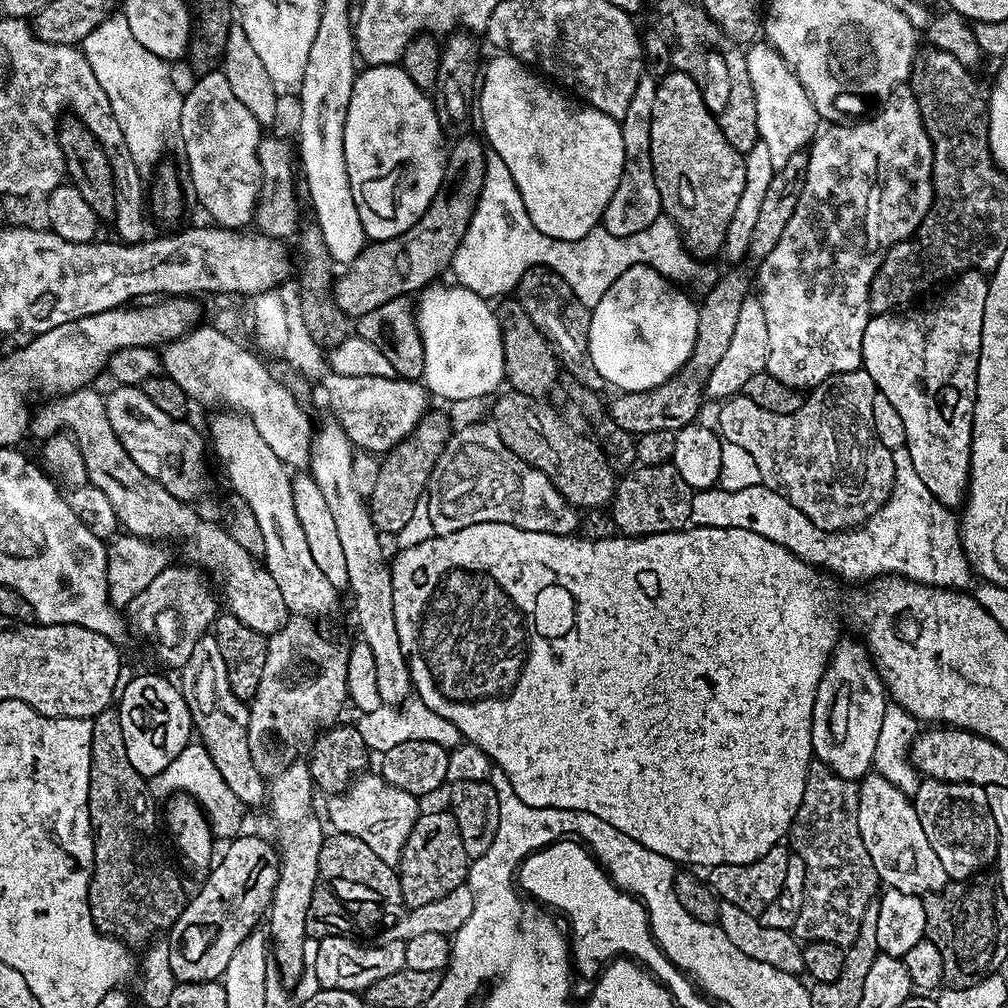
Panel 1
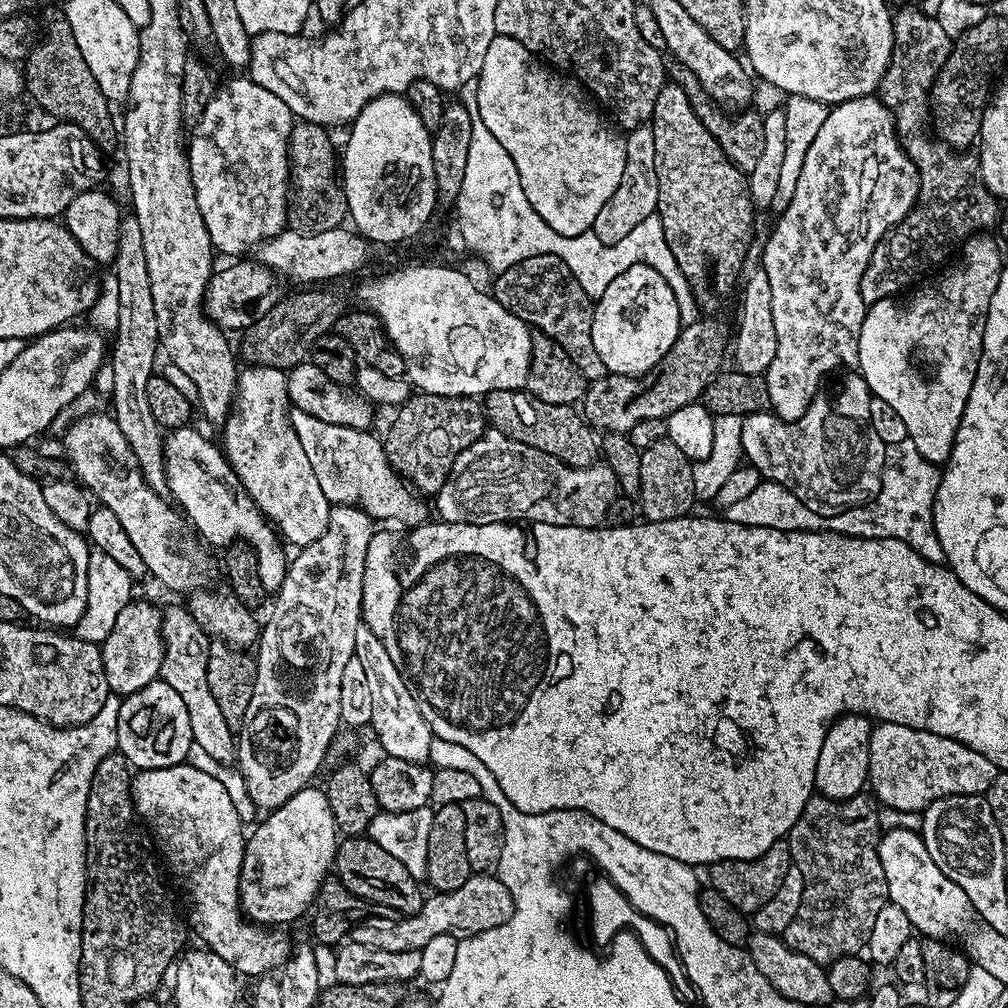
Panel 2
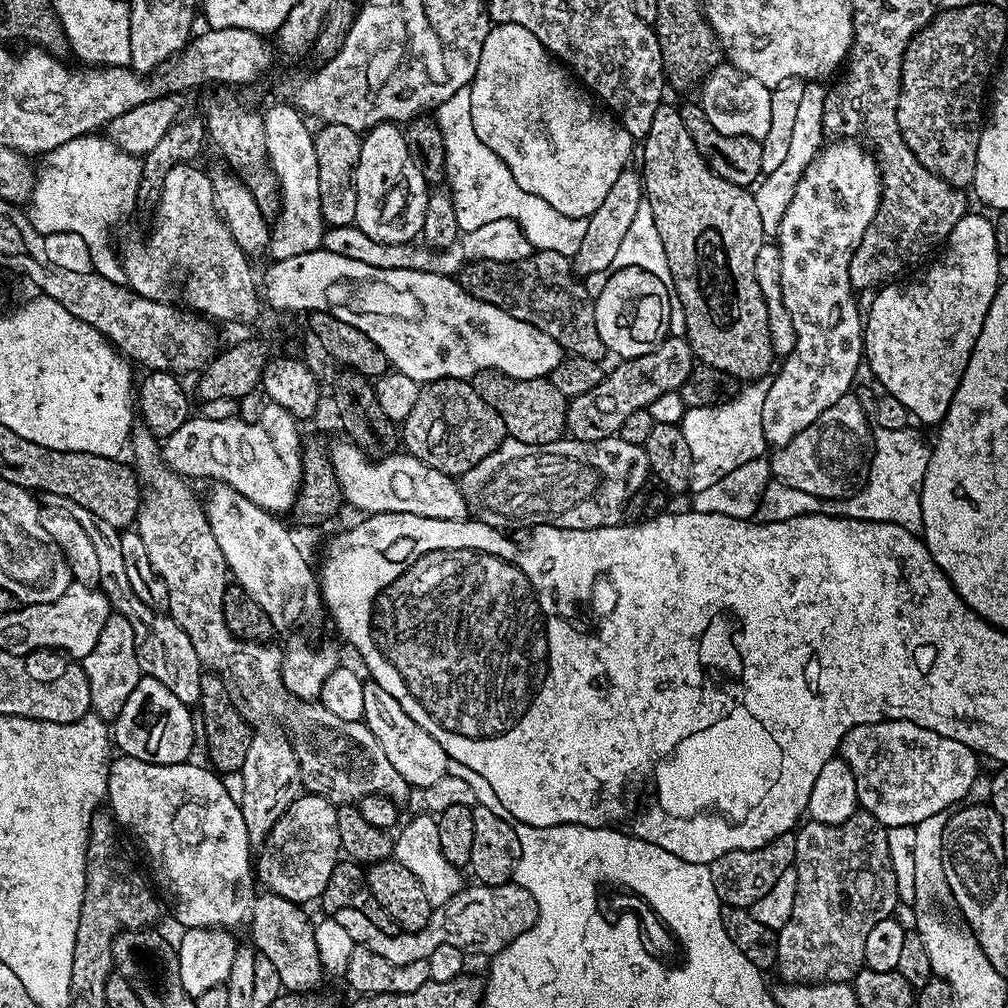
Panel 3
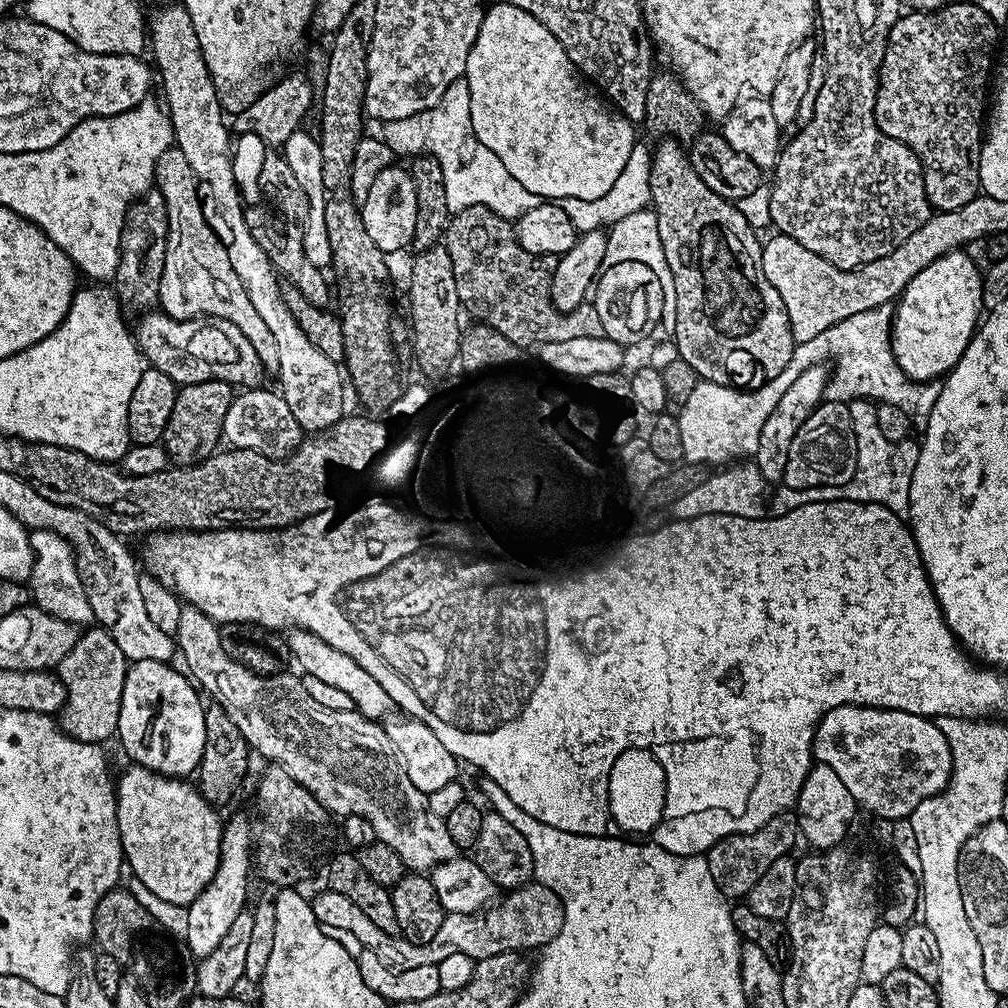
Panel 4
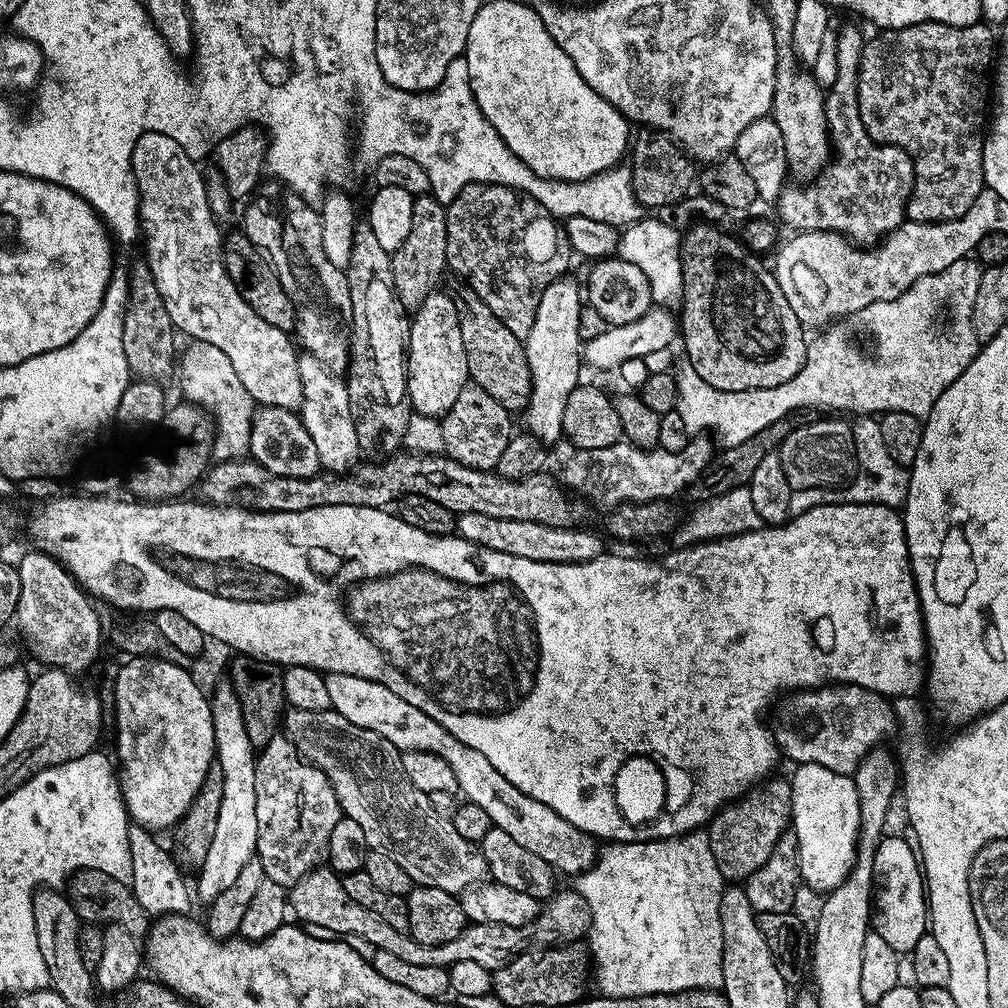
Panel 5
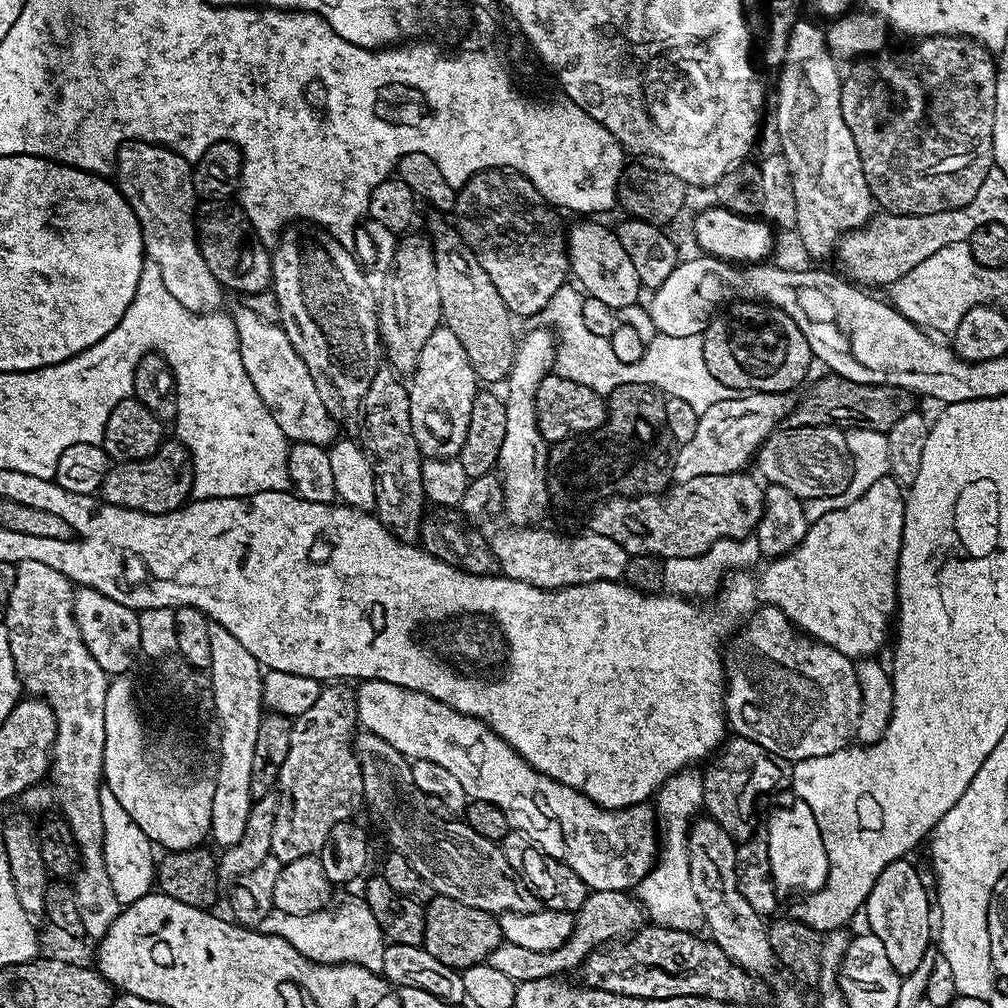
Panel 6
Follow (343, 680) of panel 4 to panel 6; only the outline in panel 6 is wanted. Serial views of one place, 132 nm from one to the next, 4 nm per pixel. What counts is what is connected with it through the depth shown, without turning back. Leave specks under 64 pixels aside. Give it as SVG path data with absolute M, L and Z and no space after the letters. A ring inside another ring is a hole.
M366 680L359 683L357 688L357 692L354 692L354 703L356 705L357 721L359 727L363 729L363 731L372 732L378 738L390 742L390 746L394 746L394 750L398 750L401 757L407 758L409 761L425 760L426 762L434 762L438 766L450 770L450 774L454 774L454 778L458 778L458 783L462 785L462 790L468 795L469 800L490 802L494 806L501 808L506 814L509 825L511 825L515 831L527 836L541 852L545 852L550 858L561 860L566 866L570 866L570 870L574 870L574 874L578 874L578 878L582 878L582 882L589 890L594 892L627 893L629 890L635 889L637 885L639 885L640 879L642 879L642 877L650 871L653 864L656 863L658 859L658 828L652 825L652 812L648 809L649 805L647 803L635 804L633 808L625 808L623 810L613 810L611 808L598 806L590 798L583 796L578 790L574 790L565 784L560 784L557 780L551 780L546 774L542 774L536 768L530 767L527 759L521 756L517 749L512 748L509 741L505 739L501 733L492 731L488 725L484 724L478 718L464 716L458 710L451 708L447 703L443 704L434 698L430 698L430 694L406 690L406 686L394 686L394 682L382 682L381 680Z

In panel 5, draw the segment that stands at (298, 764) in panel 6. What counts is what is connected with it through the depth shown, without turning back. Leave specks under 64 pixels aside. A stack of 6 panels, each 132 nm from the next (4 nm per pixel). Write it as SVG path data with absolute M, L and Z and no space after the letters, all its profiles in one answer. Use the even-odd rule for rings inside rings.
M271 751L259 753L256 762L256 797L258 798L258 838L255 859L262 862L265 877L285 886L298 883L306 874L321 867L329 859L330 834L342 817L334 786L320 768L272 768Z

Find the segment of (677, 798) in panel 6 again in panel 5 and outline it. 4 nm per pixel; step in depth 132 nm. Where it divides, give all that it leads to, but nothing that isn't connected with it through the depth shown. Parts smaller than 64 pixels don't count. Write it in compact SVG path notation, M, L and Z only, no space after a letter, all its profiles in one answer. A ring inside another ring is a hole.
M704 830L671 836L669 840L636 839L632 844L609 843L595 864L575 877L575 891L586 902L592 921L586 933L596 988L609 1000L632 996L670 996L689 990L716 990L722 985L722 918L720 894L726 881L710 854Z

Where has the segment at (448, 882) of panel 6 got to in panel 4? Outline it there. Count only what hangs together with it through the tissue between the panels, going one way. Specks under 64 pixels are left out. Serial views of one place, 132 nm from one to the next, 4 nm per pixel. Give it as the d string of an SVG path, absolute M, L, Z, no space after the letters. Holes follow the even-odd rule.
M184 606L181 610L181 617L178 619L178 628L174 637L175 647L184 655L183 667L186 669L187 675L191 677L193 681L198 682L199 687L203 689L205 693L213 692L215 699L219 703L223 704L224 708L230 714L230 718L234 718L234 726L238 726L238 730L242 730L242 738L246 738L249 749L253 753L256 752L260 756L265 756L268 762L275 762L279 767L285 768L289 774L291 774L300 785L306 790L310 790L310 794L316 796L317 802L324 808L327 808L329 813L338 814L337 817L343 818L348 815L361 815L362 818L366 818L366 822L370 822L372 827L373 837L379 843L390 846L390 850L395 850L398 854L398 858L402 858L405 869L411 870L416 874L428 874L431 873L433 868L437 868L442 862L447 860L457 859L458 849L455 842L450 838L450 830L446 830L444 825L444 818L435 817L434 814L428 809L428 797L422 790L418 790L414 786L414 782L410 782L410 778L406 774L404 769L404 763L400 761L400 756L396 753L396 747L390 742L390 738L384 733L384 724L375 720L368 720L364 716L361 716L359 712L353 710L351 712L343 712L342 710L326 710L326 706L322 706L319 702L314 702L314 698L310 698L310 694L306 694L306 686L303 679L298 675L291 676L288 670L281 670L271 674L264 674L258 672L251 672L244 664L234 662L226 654L226 650L222 650L220 645L220 629L215 620L209 619L206 614L202 614L197 608L191 606Z

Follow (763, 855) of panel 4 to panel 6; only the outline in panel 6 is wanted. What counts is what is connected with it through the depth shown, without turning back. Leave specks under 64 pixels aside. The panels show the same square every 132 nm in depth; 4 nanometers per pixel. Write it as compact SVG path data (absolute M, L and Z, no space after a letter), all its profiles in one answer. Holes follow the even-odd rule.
M733 735L725 739L714 759L707 765L709 768L703 769L703 807L707 815L714 822L718 822L718 826L726 830L726 834L730 834L732 840L749 840L757 831L756 803L779 788L789 787L792 765L793 761L773 756L770 750L758 746L758 742L750 742L745 736Z

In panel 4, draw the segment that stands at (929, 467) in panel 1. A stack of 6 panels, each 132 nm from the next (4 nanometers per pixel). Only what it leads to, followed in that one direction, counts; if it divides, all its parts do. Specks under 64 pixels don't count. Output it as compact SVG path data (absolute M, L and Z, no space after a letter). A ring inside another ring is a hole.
M957 250L942 254L942 258L934 258L934 262L926 266L926 270L918 270L918 274L910 278L904 292L895 301L892 318L892 353L898 367L912 380L936 382L947 376L962 358L966 346L971 342L981 323L984 308L982 268L979 268L966 253L967 251Z

